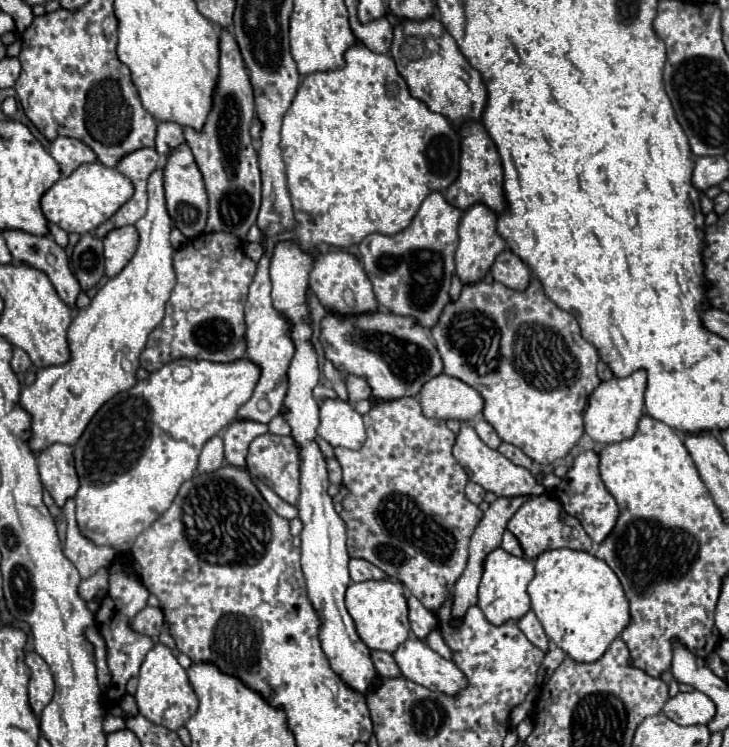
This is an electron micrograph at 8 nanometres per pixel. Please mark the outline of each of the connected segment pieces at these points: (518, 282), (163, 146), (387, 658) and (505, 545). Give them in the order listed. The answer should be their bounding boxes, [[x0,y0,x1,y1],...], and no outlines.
[[492,249,532,291],[156,123,184,155],[372,651,402,679],[500,531,524,557]]

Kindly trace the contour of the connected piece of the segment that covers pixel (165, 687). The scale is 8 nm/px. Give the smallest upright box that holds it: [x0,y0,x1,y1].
[134,643,198,731]

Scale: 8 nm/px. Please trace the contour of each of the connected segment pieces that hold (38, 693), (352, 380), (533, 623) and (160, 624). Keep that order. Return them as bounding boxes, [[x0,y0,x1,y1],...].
[[26,653,54,715],[346,375,370,401],[518,611,548,653],[130,607,164,637]]

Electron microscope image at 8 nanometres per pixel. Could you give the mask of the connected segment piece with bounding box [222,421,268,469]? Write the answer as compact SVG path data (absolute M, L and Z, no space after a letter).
M234 421L228 425L224 433L224 457L226 463L234 467L246 469L246 451L250 443L268 431L268 425L256 423L256 421Z

